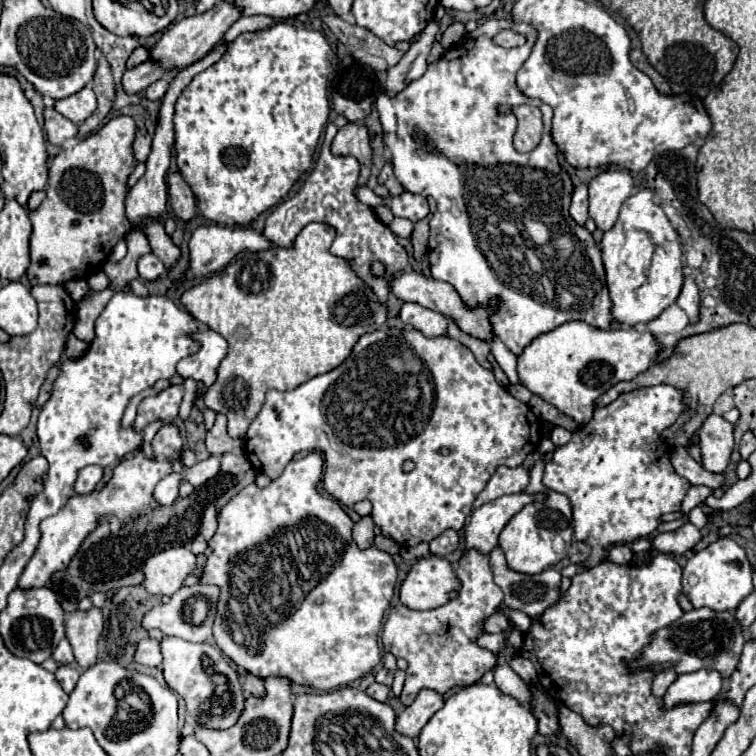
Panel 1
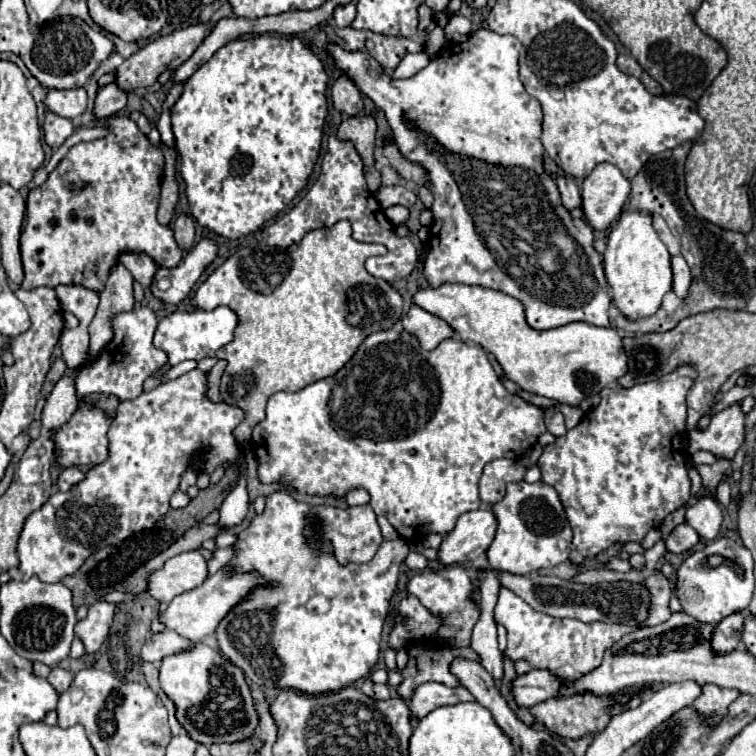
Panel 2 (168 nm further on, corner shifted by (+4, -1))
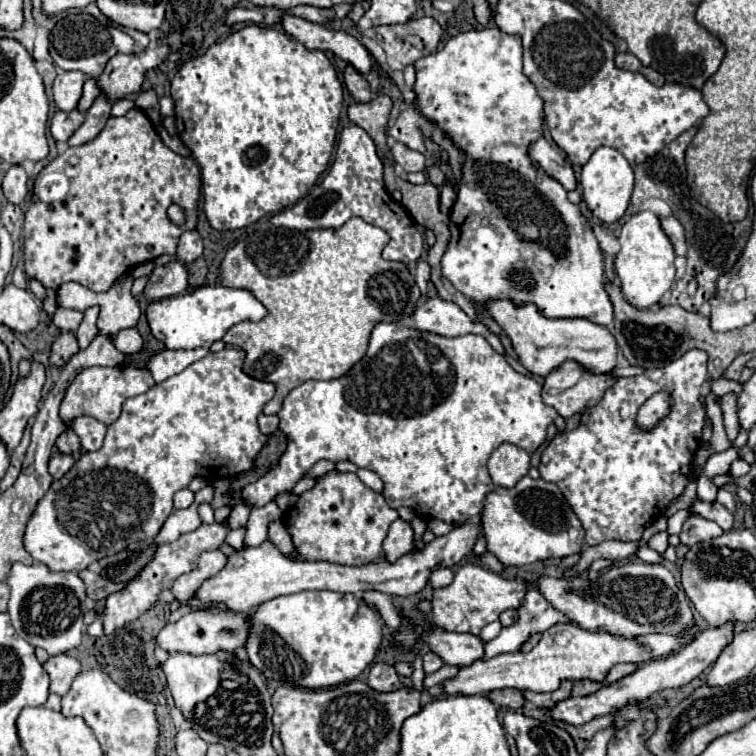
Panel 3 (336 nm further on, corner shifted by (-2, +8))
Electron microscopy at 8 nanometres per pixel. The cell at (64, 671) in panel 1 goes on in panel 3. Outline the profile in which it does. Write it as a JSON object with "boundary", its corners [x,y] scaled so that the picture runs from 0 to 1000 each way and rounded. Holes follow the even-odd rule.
{"boundary":[[[82,864],[63,869],[63,874],[56,880],[66,896],[66,917],[85,919],[93,911],[93,903],[101,898],[101,893],[108,888],[106,874]]]}

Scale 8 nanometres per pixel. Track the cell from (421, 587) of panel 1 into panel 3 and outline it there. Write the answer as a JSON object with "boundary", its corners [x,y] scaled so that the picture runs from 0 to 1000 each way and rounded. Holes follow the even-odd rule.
{"boundary":[[[614,747],[603,755],[598,774],[574,779],[571,790],[571,829],[585,829],[590,835],[603,837],[624,837],[635,840],[635,832],[659,819],[659,813],[669,806],[685,806],[693,798],[696,782],[709,776],[709,771],[685,769],[685,766],[667,766],[664,761],[646,755],[635,747]]]}

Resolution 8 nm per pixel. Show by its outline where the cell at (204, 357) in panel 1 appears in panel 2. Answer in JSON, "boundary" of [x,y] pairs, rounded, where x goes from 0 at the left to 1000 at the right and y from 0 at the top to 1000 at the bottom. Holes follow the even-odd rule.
{"boundary":[[[291,405],[291,407],[280,410],[280,413],[270,413],[270,410],[230,413],[230,415],[212,423],[209,437],[204,442],[204,458],[222,468],[225,484],[233,484],[233,481],[238,481],[243,476],[265,479],[267,474],[283,471],[288,460],[307,452],[312,426],[315,426],[312,415],[299,405]]]}

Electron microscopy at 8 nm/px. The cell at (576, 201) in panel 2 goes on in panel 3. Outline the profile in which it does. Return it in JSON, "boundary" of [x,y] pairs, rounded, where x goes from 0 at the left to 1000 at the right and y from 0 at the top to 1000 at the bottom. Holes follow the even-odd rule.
{"boundary":[[[712,181],[706,189],[701,189],[698,205],[725,234],[735,237],[749,253],[762,250],[762,234],[757,218],[720,181]]]}

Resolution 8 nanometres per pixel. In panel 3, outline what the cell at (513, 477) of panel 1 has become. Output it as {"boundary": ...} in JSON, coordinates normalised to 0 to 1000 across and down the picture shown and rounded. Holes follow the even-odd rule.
{"boundary":[[[664,586],[646,607],[646,623],[659,644],[680,644],[685,634],[690,634],[701,620],[701,602],[677,589]]]}

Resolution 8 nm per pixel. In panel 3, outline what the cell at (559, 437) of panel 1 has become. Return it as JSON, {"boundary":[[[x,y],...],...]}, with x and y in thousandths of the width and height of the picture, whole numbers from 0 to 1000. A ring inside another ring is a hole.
{"boundary":[[[743,480],[743,485],[735,485],[720,501],[717,528],[751,554],[759,546],[786,538],[812,504],[810,493],[786,496],[783,491],[770,491],[765,480]]]}

